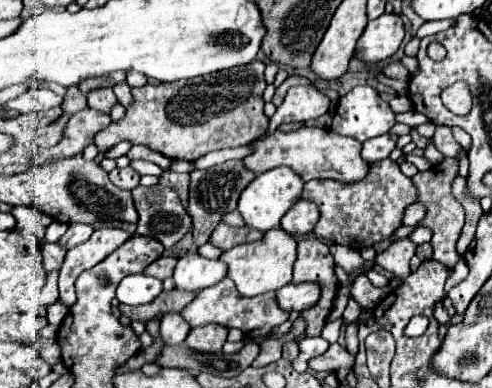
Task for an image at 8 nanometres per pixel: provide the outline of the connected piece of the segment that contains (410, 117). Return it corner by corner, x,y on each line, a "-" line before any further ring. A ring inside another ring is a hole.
417,111
401,113
401,115
397,115
397,121
401,121
401,123
407,123
409,127
415,127
415,125
419,125
419,123
431,123
431,119
427,119
423,113
419,115

